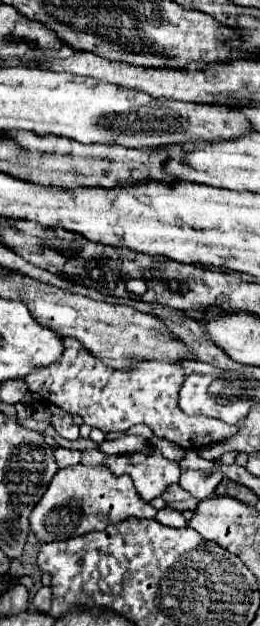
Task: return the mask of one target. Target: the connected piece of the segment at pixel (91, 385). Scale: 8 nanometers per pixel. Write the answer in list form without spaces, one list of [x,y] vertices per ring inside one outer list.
[[[61,340],[61,358],[27,374],[25,382],[29,386],[29,392],[37,392],[45,402],[55,404],[69,414],[79,414],[85,424],[99,428],[101,432],[125,432],[135,424],[145,424],[159,438],[165,438],[185,450],[197,450],[201,446],[225,442],[237,432],[239,424],[229,426],[221,420],[211,420],[203,416],[183,416],[183,410],[177,404],[179,390],[185,380],[185,372],[181,366],[145,360],[135,362],[123,370],[113,370],[91,356],[77,340]]]

